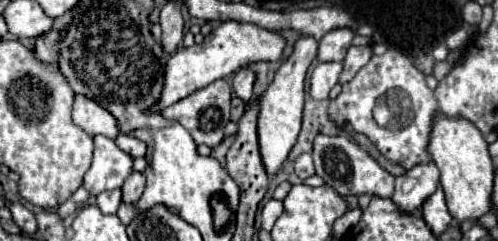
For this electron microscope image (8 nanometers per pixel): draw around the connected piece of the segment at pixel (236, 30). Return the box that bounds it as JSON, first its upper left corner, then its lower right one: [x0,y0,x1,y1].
[145,21,285,113]

